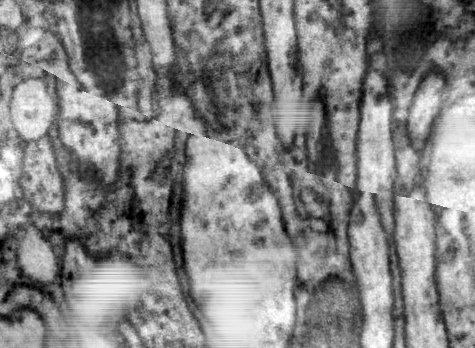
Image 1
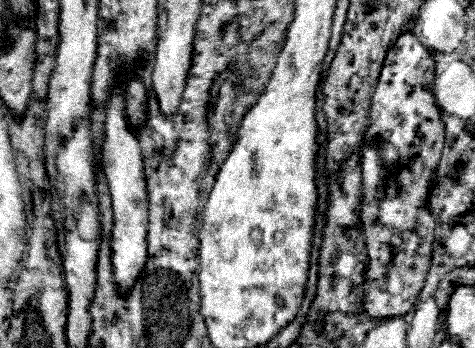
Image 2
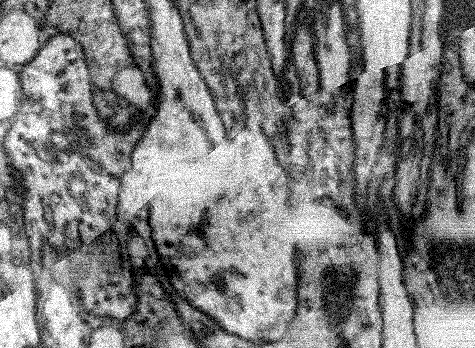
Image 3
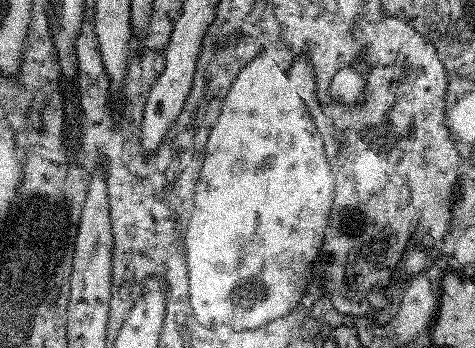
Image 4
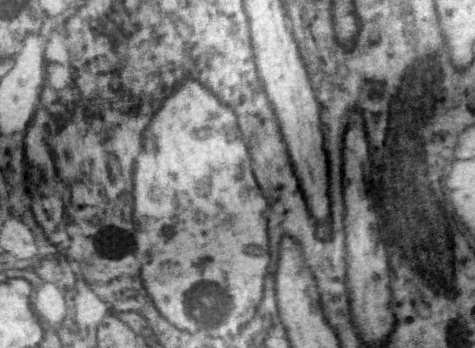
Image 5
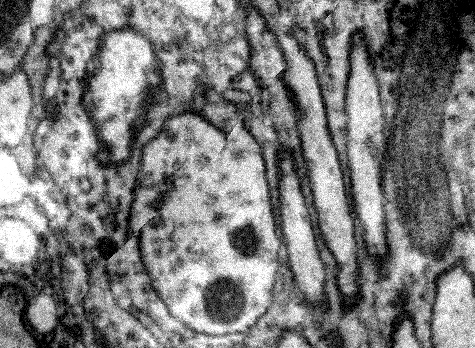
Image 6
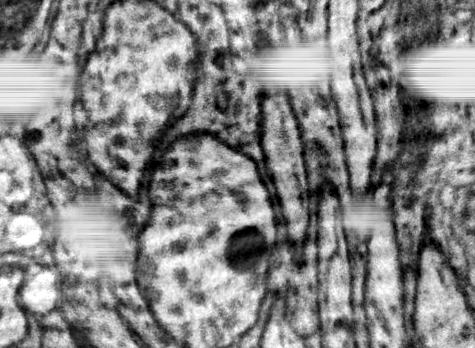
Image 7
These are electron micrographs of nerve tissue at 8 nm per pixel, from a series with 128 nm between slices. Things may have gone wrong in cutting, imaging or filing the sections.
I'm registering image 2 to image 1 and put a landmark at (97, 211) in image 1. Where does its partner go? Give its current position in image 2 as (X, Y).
(393, 205)

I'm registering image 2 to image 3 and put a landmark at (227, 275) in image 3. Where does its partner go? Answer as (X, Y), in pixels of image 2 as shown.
(260, 286)

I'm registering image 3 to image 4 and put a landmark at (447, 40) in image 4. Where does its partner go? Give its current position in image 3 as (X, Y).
(26, 41)

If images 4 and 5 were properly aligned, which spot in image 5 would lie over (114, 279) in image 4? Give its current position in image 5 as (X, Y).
(344, 288)

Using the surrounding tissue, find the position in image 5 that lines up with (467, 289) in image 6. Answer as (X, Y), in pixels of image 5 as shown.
(465, 290)

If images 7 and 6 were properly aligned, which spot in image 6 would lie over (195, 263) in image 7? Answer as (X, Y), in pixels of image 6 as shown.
(197, 248)

